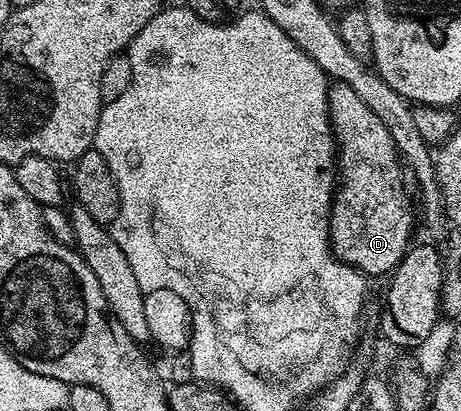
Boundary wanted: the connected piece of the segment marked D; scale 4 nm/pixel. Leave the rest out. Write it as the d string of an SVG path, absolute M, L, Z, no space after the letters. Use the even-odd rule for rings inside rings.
M330 83L329 120L333 124L333 135L338 142L337 185L333 193L333 209L329 215L329 238L333 253L345 264L358 268L366 278L388 277L399 266L414 239L415 204L407 190L403 190L403 161L395 146L395 138L391 138L387 126L379 122L379 114L374 114L371 106L367 106L367 102L363 102L363 98L359 98L359 94L355 94L355 90L351 90L351 86L346 84Z

